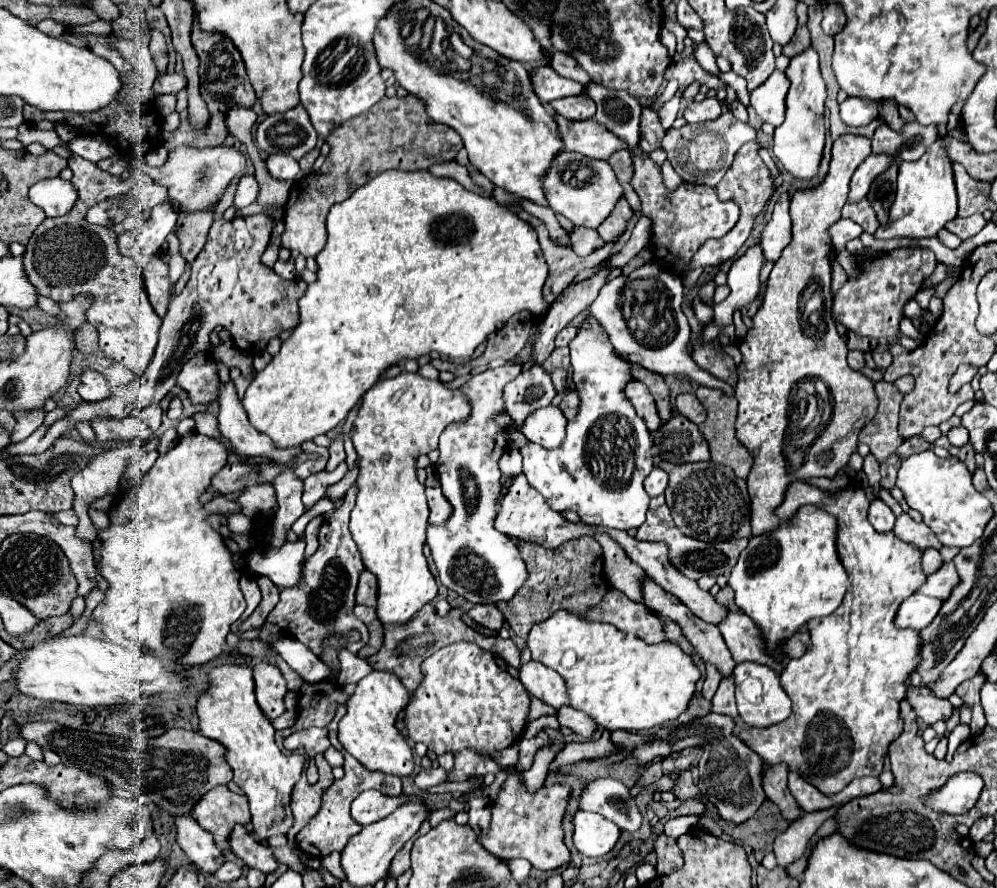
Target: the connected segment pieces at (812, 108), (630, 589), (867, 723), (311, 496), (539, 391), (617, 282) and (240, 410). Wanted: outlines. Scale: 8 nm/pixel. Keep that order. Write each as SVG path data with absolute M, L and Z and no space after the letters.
M810 47L808 51L790 59L786 69L786 77L790 79L790 91L786 97L786 119L774 131L774 157L780 167L784 167L794 179L810 181L820 167L822 149L824 149L824 99L826 85L818 69L818 53Z
M598 533L596 541L602 547L608 585L614 589L620 589L630 599L640 603L642 601L642 577L644 577L642 567L630 561L624 549L614 539L610 539L606 533Z
M794 481L790 489L786 489L784 501L774 511L780 521L792 519L792 515L802 505L816 505L836 517L836 549L850 583L842 605L832 615L816 617L808 623L812 647L804 657L790 659L780 675L782 685L792 699L790 717L766 729L750 727L738 735L750 749L754 749L762 757L762 761L766 761L768 765L786 763L790 771L798 771L826 795L842 791L854 777L878 777L882 773L888 745L902 733L898 703L904 699L906 681L920 661L918 631L894 627L894 615L900 601L912 595L926 579L920 569L922 553L912 543L902 543L902 539L894 537L892 533L874 531L866 517L868 503L870 499L858 483L848 483L838 493L822 491L820 487L814 487L806 481Z
M342 461L332 473L322 471L322 473L310 475L310 477L304 481L304 495L302 495L304 505L306 505L306 507L312 507L312 505L326 493L326 489L328 489L330 485L338 483L338 481L344 477L346 471L348 471L348 467L346 467L346 462Z
M540 365L524 369L514 381L504 387L506 413L512 417L518 431L522 429L526 415L534 413L536 409L548 407L554 397L556 389L550 381L550 375Z
M644 263L630 275L618 275L606 281L598 297L590 303L588 311L590 317L594 317L608 333L616 353L626 361L660 375L686 375L698 385L714 387L726 391L726 395L734 396L732 385L700 369L686 353L686 345L690 341L690 325L682 313L682 301L684 285L680 277L660 269L656 263Z
M220 381L218 385L218 429L220 435L230 443L232 451L238 455L266 455L276 463L286 463L298 449L276 449L266 435L258 435L258 431L248 423L248 415L238 399L236 387L232 381Z

